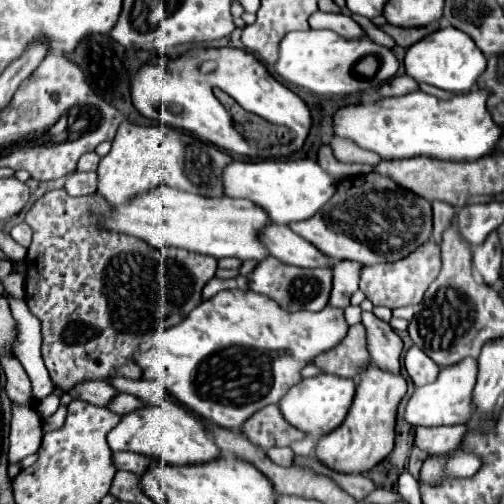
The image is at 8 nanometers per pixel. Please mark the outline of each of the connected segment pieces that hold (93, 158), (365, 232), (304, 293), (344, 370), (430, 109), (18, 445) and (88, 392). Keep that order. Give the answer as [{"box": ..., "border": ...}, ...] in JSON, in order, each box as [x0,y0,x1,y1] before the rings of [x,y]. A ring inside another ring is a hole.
[{"box":[77,152,99,170],"border":[[[87,152],[79,158],[79,164],[77,164],[77,170],[97,170],[97,164],[99,164],[99,156],[95,152]]]},{"box":[289,172,433,266],"border":[[[375,172],[341,180],[335,196],[331,196],[315,216],[289,224],[295,234],[311,242],[325,256],[335,260],[357,260],[365,266],[405,258],[419,248],[419,244],[429,240],[431,226],[433,212],[425,198]]]},{"box":[249,256,333,312],"border":[[[269,256],[267,260],[261,260],[259,266],[253,270],[253,274],[249,276],[249,288],[269,296],[283,310],[289,310],[289,312],[313,310],[315,312],[327,306],[329,294],[331,294],[331,280],[333,280],[331,268],[297,268],[297,266],[287,266],[275,260],[273,256]]]},{"box":[313,324,371,378],"border":[[[363,324],[351,326],[345,340],[339,346],[331,348],[329,352],[317,356],[313,364],[327,374],[335,374],[343,378],[355,378],[359,372],[363,372],[363,368],[371,364],[367,352],[367,334]]]},{"box":[333,90,503,160],"border":[[[471,90],[451,100],[439,100],[425,92],[381,98],[371,104],[351,104],[335,112],[333,134],[379,154],[383,160],[431,156],[437,160],[477,160],[495,150],[503,130],[487,112],[487,92]]]},{"box":[9,406,41,480],"border":[[[15,406],[9,434],[9,477],[14,480],[20,473],[21,458],[33,454],[41,446],[41,418],[33,406]]]},{"box":[71,380,117,406],"border":[[[87,380],[83,384],[77,384],[75,388],[71,388],[71,398],[79,398],[83,402],[89,402],[89,404],[95,404],[95,406],[105,406],[115,394],[117,390],[111,388],[109,384],[105,384],[103,380]]]}]

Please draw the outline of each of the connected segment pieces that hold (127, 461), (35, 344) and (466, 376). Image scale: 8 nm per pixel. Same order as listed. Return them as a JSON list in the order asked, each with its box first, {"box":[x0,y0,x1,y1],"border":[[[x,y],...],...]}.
[{"box":[113,452,153,476],"border":[[[113,452],[113,460],[117,470],[129,470],[135,472],[137,476],[141,476],[153,462],[147,460],[147,456],[137,456],[135,452]]]},{"box":[7,296,53,400],"border":[[[7,296],[11,312],[19,326],[19,336],[16,337],[13,351],[23,368],[27,370],[31,384],[33,384],[33,398],[41,400],[53,392],[53,384],[49,372],[41,358],[41,334],[39,334],[39,320],[29,312],[23,298]]]},{"box":[405,358,477,426],"border":[[[463,358],[455,366],[441,368],[439,378],[433,384],[427,384],[415,390],[415,394],[407,402],[405,420],[415,426],[463,424],[463,420],[471,416],[471,388],[475,388],[475,372],[477,372],[475,358]]]}]

